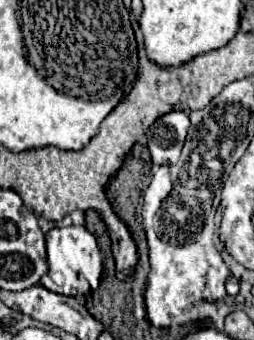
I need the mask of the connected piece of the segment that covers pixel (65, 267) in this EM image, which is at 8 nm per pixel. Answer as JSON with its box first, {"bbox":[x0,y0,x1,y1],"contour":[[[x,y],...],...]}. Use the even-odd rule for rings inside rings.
{"bbox":[40,225,102,297],"contour":[[[70,225],[50,229],[46,233],[46,249],[48,249],[48,273],[40,279],[42,287],[70,297],[86,295],[98,287],[102,275],[102,255],[94,235],[86,227]]]}

